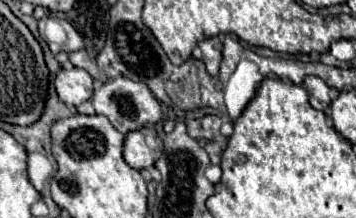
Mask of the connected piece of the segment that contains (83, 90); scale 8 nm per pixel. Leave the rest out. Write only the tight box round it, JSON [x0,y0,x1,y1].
[55,68,93,106]

